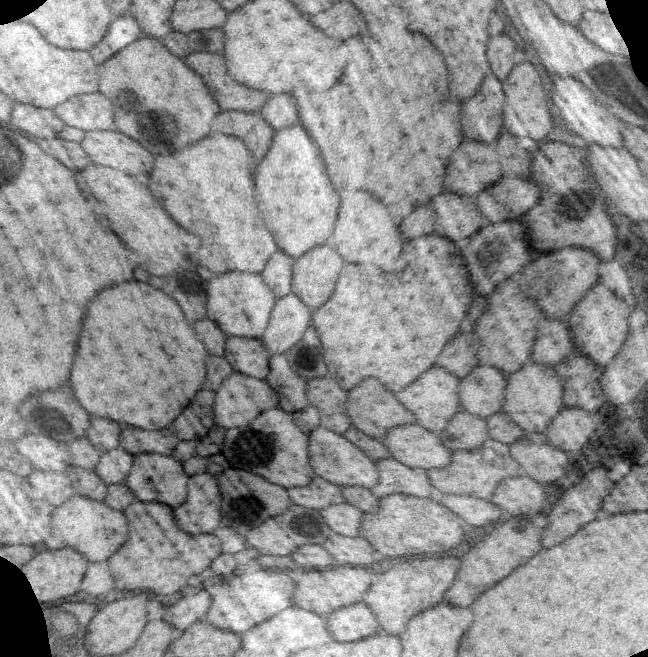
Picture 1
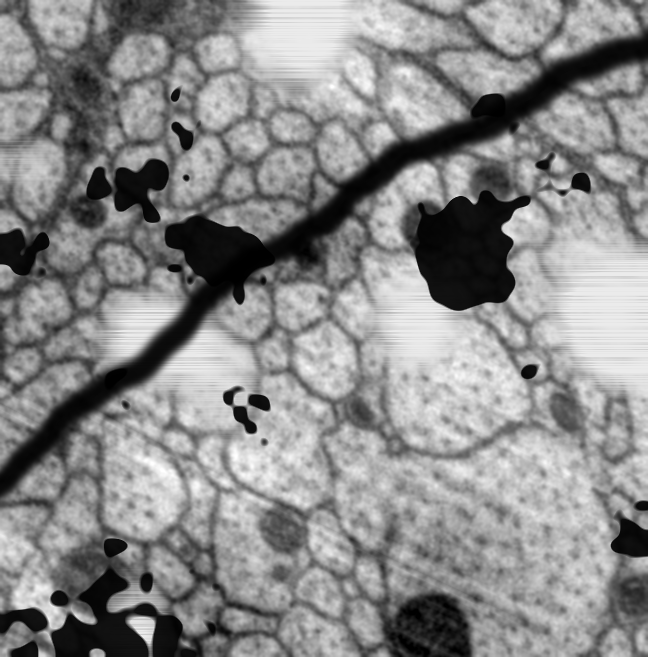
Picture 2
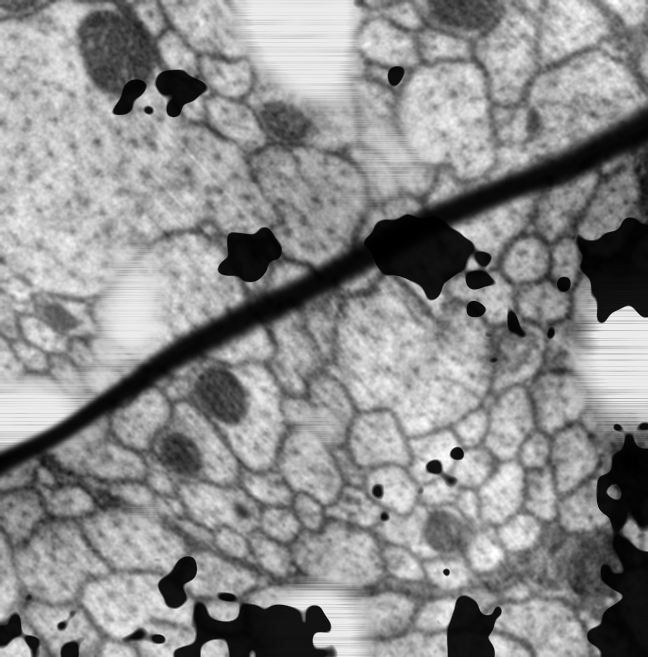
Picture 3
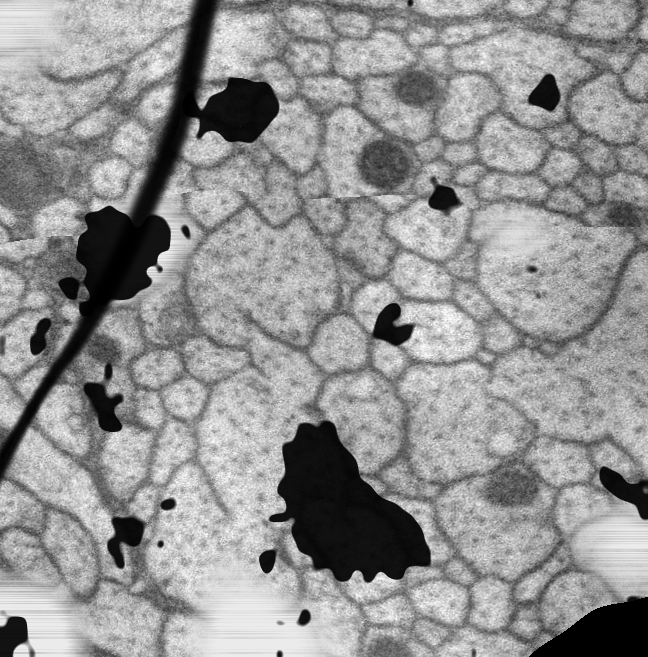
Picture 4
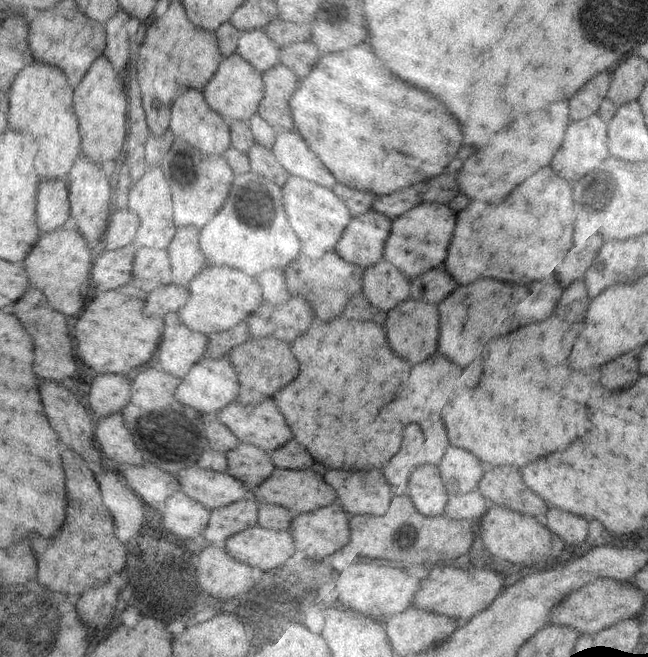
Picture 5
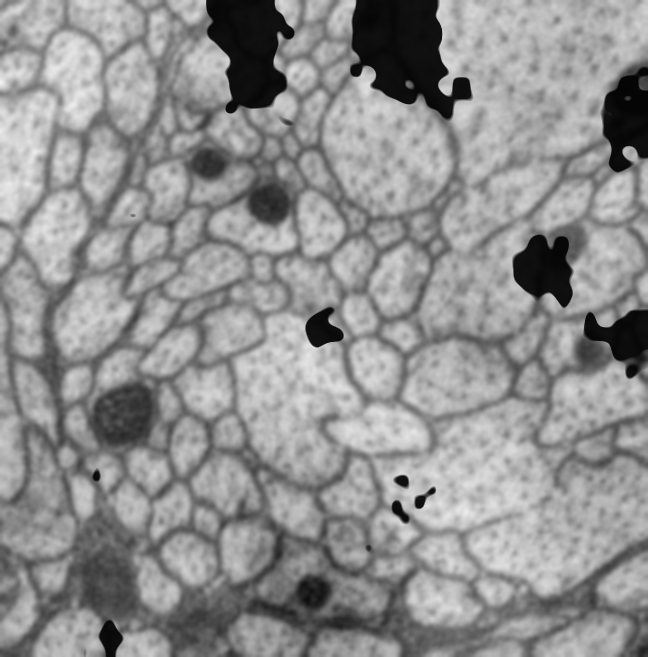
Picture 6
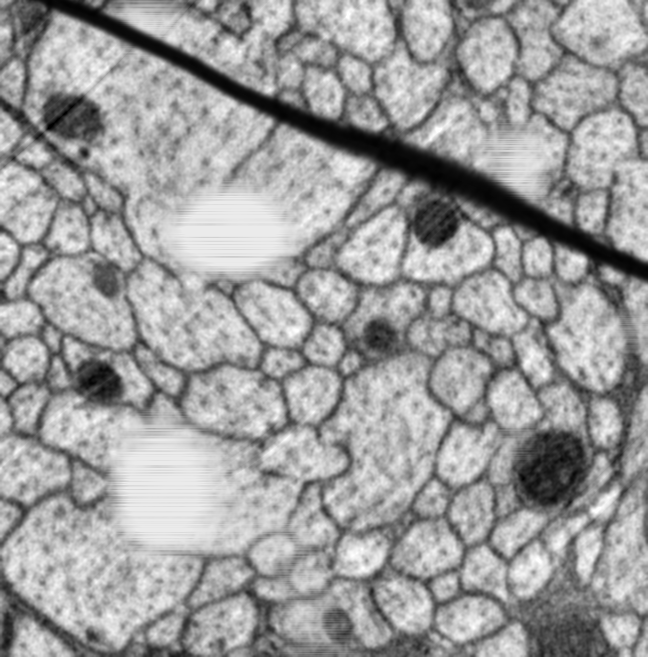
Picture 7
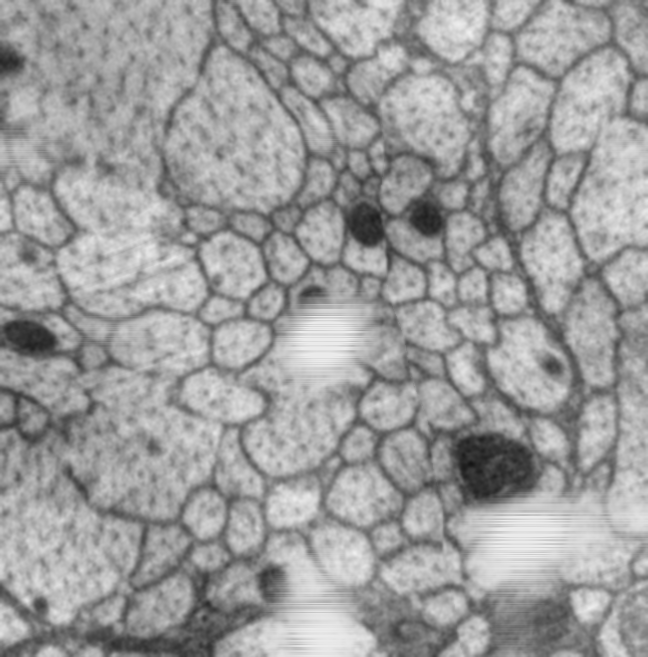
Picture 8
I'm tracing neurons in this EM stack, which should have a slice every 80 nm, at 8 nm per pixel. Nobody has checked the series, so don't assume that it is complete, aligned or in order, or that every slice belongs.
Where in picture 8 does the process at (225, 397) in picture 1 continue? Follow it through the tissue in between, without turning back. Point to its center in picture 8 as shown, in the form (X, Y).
(322, 236)

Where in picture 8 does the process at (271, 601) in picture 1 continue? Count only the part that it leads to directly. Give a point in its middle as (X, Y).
(518, 112)

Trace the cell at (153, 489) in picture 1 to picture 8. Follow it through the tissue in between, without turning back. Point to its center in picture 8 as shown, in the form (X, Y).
(353, 125)

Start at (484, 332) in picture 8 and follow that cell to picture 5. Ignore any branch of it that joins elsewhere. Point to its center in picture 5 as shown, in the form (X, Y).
(165, 300)

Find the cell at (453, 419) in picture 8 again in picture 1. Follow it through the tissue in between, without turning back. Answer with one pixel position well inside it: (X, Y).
(417, 446)

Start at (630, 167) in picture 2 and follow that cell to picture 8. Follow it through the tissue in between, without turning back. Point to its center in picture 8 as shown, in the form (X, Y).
(497, 65)

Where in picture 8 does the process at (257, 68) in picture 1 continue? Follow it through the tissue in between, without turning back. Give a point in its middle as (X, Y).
(42, 376)

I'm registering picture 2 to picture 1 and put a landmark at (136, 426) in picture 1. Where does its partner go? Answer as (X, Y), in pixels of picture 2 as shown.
(504, 344)

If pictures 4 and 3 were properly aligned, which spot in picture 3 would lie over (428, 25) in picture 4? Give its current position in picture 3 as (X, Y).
(164, 515)

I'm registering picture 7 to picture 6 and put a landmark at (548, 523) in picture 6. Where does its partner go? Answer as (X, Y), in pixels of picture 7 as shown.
(117, 569)

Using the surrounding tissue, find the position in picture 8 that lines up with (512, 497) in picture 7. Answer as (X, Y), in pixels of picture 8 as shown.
(454, 489)

